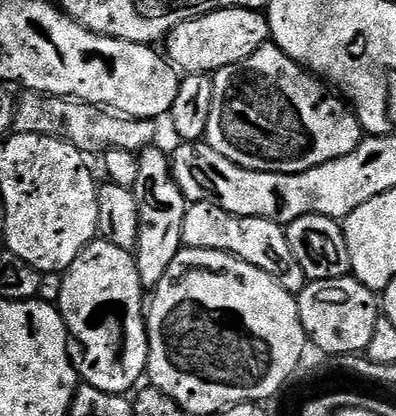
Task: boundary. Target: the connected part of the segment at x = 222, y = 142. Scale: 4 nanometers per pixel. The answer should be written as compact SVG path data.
M274 43L263 45L250 59L222 67L212 77L214 103L206 134L207 144L226 155L238 167L263 173L301 173L327 161L350 155L362 140L360 120L343 96L337 95L321 78L290 59Z

